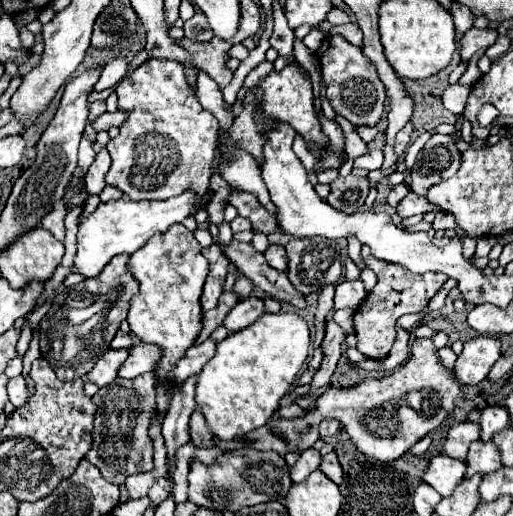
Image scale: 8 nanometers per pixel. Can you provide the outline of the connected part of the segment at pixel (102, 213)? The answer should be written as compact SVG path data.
M186 189L178 197L160 199L160 201L128 201L118 199L110 203L100 203L98 209L80 225L78 231L78 253L76 253L76 273L82 273L84 277L96 277L104 265L120 255L120 253L134 253L138 251L156 231L164 233L172 223L182 223L186 217L194 215L194 209L206 209L214 191L206 191L204 195L194 193L192 189Z

